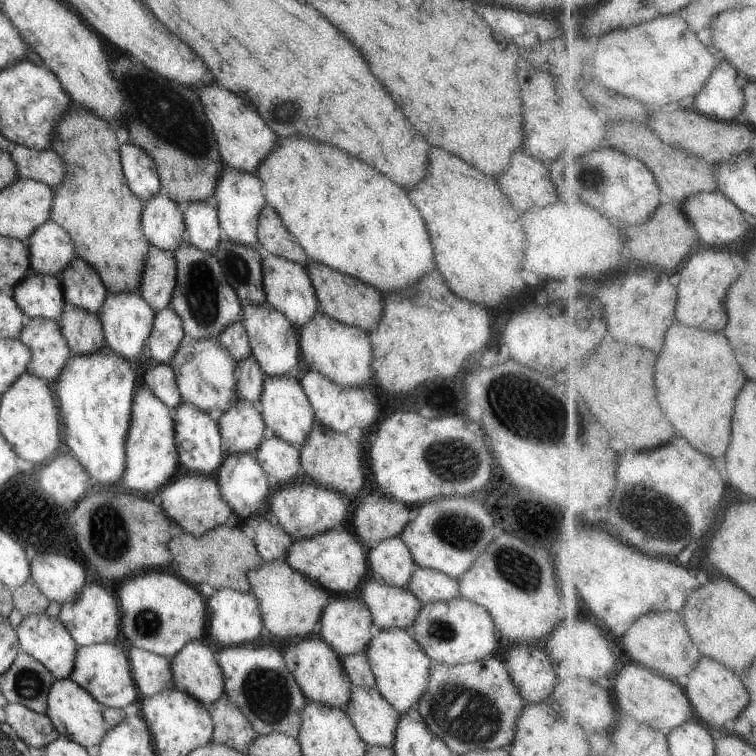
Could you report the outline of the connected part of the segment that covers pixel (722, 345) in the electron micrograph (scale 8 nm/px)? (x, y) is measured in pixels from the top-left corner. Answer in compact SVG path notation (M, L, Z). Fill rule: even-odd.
M674 324L668 336L666 352L658 362L660 402L672 422L680 426L696 448L712 456L726 456L732 436L732 422L736 414L736 400L748 376L725 333L708 332L702 328L688 328Z

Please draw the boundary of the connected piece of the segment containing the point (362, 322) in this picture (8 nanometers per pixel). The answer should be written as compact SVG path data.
M308 258L305 269L312 281L319 310L324 312L326 316L330 316L332 320L338 320L346 326L360 328L366 333L378 326L378 322L382 320L382 296L376 288L370 288L370 286L362 284L360 280L342 274L342 272L338 272L326 264L318 264L312 258Z

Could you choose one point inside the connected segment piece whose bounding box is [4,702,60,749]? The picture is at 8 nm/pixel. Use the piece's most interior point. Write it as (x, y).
(34, 729)

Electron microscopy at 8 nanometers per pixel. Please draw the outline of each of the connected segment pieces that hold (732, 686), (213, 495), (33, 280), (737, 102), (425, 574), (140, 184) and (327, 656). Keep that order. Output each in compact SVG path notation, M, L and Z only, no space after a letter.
M702 656L701 663L684 684L697 709L697 714L704 722L708 722L710 726L716 728L730 730L733 723L744 715L746 709L752 704L750 689L742 679L742 675L710 656Z
M183 471L179 476L168 482L160 492L160 504L166 516L174 520L188 534L202 536L202 534L226 524L226 520L233 514L229 504L222 498L217 480L214 476L187 473Z
M31 272L12 289L12 298L29 317L54 321L62 318L66 293L59 277Z
M722 61L710 84L695 98L696 109L715 119L736 121L745 114L746 88L740 86L741 72L734 63Z
M420 566L414 570L407 589L412 591L423 605L430 602L446 602L461 596L457 580L438 570Z
M122 140L119 153L126 184L140 200L150 200L162 191L155 162L146 151Z
M306 637L303 640L298 640L294 646L288 646L283 657L288 670L294 676L302 694L308 701L344 710L354 686L344 672L341 657L334 648L320 638Z

